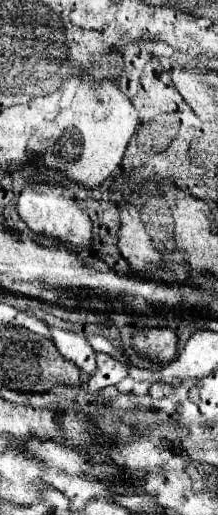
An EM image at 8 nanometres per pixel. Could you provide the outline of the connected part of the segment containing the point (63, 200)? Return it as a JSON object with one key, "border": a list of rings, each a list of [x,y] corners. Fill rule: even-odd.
{"border":[[[39,183],[39,187],[25,187],[25,191],[19,197],[17,211],[33,233],[47,235],[47,237],[53,237],[59,241],[67,241],[77,249],[87,249],[91,243],[91,237],[93,237],[91,219],[85,215],[85,211],[79,207],[79,203],[67,195],[65,187],[43,185],[43,183]]]}

